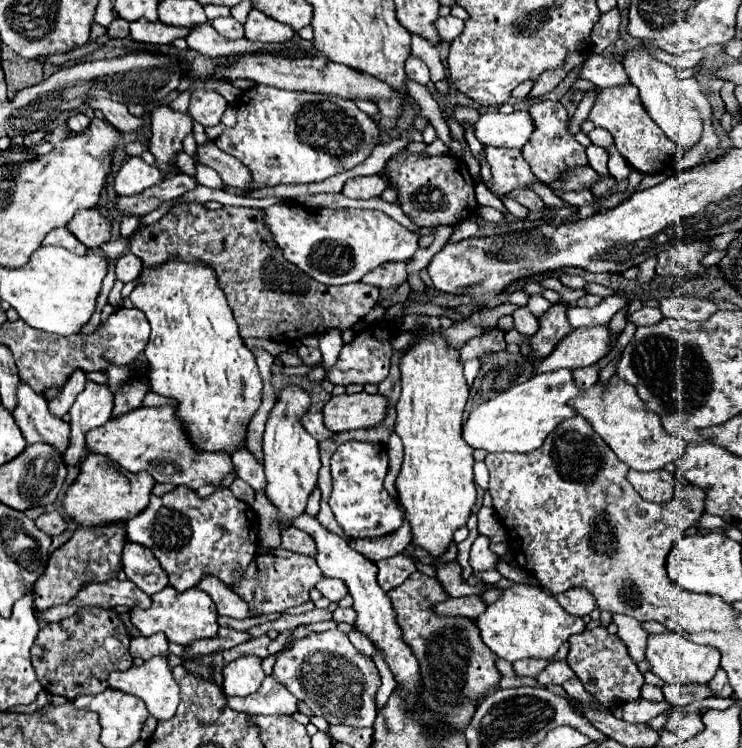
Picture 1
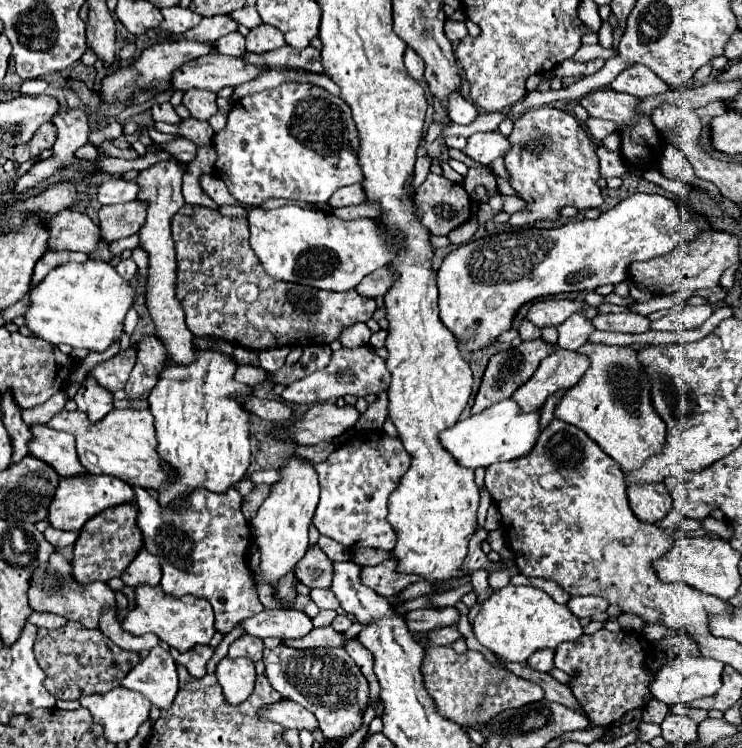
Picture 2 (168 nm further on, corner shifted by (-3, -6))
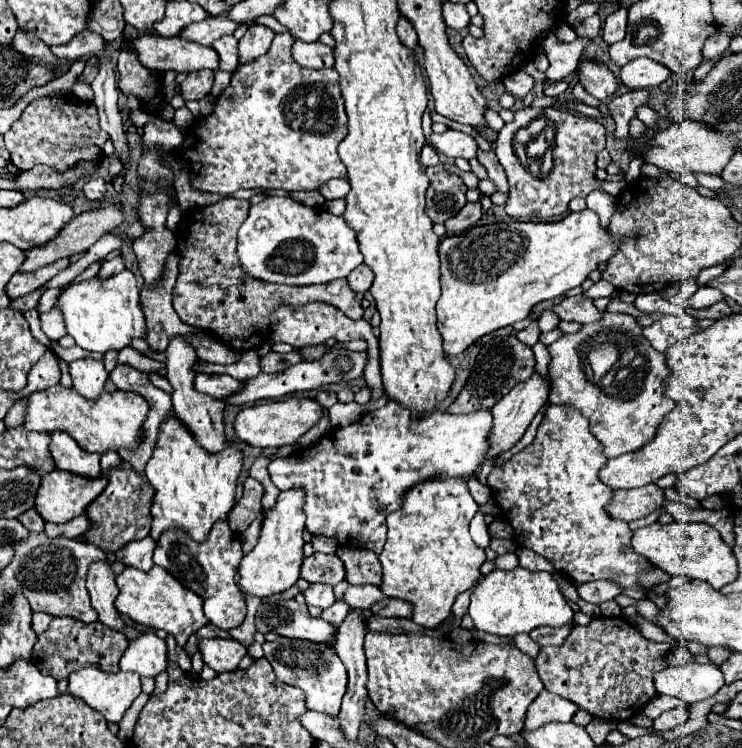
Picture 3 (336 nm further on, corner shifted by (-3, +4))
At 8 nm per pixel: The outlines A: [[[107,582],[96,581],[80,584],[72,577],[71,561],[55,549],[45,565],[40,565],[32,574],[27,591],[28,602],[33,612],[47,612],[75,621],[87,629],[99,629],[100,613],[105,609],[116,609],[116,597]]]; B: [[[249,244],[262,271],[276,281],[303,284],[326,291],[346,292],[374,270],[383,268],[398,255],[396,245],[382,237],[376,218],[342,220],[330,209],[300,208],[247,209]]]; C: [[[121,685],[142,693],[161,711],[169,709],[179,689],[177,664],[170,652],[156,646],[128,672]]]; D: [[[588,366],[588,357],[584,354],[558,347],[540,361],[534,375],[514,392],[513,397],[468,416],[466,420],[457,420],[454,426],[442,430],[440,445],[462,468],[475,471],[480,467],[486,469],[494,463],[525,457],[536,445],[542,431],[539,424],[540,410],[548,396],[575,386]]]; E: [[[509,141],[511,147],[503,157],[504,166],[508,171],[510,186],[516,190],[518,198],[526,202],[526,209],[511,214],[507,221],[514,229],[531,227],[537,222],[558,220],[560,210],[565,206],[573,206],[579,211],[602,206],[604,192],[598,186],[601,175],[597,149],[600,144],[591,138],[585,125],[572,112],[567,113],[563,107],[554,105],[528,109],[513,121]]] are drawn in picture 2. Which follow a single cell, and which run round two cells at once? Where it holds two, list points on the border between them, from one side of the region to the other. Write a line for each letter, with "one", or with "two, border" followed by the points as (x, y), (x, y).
A: one
B: one
C: one
D: two, border (513, 397), (523, 411), (539, 411)
E: one

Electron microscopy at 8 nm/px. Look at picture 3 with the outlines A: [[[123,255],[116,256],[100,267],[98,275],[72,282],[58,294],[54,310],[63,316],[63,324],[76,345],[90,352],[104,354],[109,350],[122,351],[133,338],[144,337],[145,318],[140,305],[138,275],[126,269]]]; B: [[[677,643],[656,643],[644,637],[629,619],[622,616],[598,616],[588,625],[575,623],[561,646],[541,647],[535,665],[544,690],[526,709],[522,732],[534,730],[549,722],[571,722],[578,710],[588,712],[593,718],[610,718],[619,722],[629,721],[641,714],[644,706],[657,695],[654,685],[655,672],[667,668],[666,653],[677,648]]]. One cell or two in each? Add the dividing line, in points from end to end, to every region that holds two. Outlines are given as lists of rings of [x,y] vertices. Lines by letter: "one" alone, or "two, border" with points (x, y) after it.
A: two, border (125, 269), (108, 276), (96, 275)
B: two, border (544, 689), (569, 699), (579, 709)

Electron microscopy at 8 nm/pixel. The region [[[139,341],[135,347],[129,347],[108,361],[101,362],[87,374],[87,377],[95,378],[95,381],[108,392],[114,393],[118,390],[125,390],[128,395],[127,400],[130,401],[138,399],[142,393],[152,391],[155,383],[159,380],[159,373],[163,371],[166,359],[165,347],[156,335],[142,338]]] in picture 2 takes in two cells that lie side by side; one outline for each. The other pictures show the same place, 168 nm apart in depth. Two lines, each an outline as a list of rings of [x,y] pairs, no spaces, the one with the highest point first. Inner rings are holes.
[[[156,335],[139,341],[136,345],[136,363],[125,387],[127,400],[130,401],[138,399],[142,393],[152,391],[159,380],[159,373],[163,371],[166,359],[164,344]]]
[[[129,347],[106,362],[101,362],[87,377],[95,378],[103,389],[114,393],[125,390],[137,358],[137,347]]]

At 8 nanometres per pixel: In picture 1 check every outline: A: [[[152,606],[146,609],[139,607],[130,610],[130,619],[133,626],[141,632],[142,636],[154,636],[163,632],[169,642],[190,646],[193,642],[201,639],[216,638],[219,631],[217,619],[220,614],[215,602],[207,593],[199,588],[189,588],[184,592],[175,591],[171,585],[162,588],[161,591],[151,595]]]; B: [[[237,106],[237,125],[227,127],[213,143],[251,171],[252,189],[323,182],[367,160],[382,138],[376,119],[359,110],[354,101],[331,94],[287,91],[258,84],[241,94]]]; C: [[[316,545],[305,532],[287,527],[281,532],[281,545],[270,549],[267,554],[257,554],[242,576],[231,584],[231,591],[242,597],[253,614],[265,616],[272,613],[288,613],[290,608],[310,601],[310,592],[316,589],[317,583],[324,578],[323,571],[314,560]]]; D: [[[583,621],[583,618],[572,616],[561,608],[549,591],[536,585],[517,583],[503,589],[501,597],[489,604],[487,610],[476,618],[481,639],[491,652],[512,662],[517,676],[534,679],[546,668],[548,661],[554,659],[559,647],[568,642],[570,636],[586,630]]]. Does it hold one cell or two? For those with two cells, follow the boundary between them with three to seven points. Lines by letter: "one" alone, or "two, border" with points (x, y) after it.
A: one
B: one
C: two, border (280, 547), (297, 552), (313, 557)
D: two, border (548, 660), (524, 658), (518, 659), (513, 663)

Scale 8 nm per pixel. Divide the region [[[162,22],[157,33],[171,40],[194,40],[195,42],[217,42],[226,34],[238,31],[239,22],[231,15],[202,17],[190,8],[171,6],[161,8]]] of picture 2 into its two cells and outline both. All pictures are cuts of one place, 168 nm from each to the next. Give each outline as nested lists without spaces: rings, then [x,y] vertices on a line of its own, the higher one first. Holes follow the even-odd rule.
[[[178,5],[161,8],[161,14],[163,19],[157,26],[157,33],[163,37],[183,34],[194,26],[198,26],[202,20],[202,16],[190,8],[181,8]]]
[[[216,15],[202,17],[198,26],[194,26],[187,32],[178,35],[171,35],[171,40],[194,40],[195,42],[217,42],[226,34],[233,34],[238,31],[239,22],[231,15]]]

